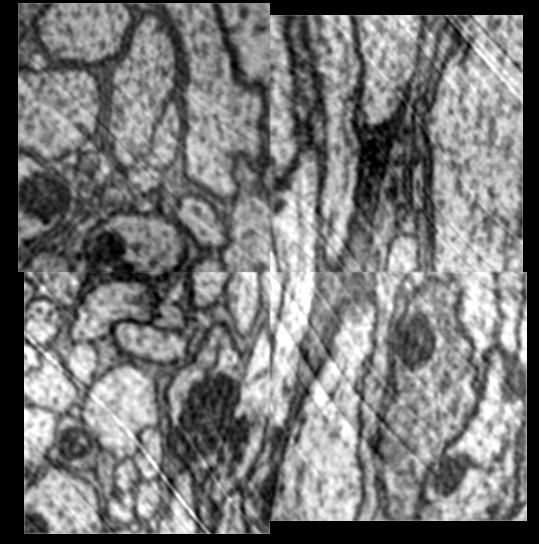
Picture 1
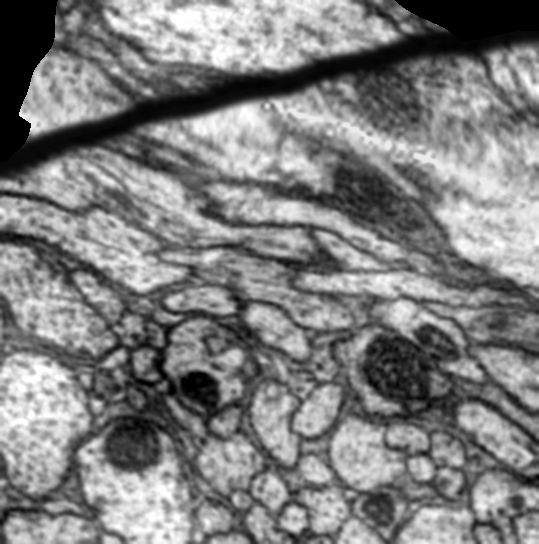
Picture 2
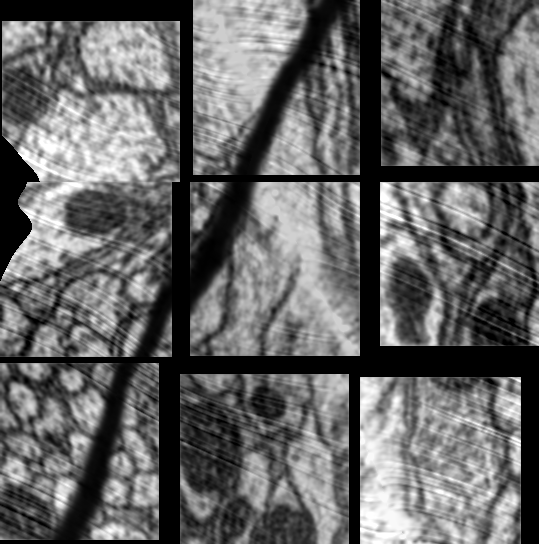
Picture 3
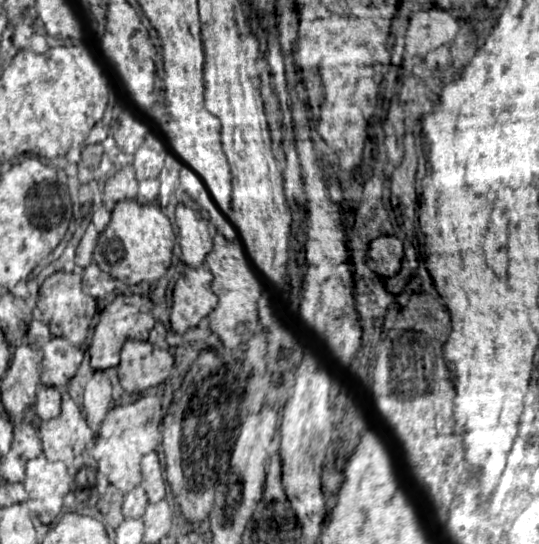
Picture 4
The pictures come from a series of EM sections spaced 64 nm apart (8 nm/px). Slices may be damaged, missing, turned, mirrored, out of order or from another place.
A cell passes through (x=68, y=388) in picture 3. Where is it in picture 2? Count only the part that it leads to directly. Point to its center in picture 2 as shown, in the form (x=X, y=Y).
(x=294, y=519)

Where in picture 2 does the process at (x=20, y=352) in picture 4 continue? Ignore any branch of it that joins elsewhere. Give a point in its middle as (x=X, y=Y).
(x=263, y=528)

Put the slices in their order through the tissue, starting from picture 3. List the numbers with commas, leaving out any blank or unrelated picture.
3, 4, 2, 1

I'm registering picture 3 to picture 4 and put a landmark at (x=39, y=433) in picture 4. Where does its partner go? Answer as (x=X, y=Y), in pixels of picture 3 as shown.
(x=67, y=405)

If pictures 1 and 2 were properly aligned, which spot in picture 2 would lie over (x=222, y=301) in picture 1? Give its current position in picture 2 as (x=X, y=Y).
(x=305, y=328)

